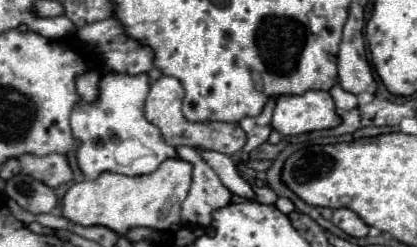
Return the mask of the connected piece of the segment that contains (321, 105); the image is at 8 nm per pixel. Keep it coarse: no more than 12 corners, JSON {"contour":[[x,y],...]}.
{"contour":[[327,91],[283,95],[273,129],[281,135],[341,123]]}

